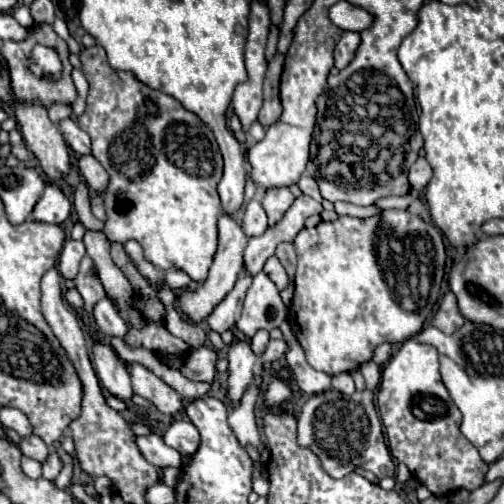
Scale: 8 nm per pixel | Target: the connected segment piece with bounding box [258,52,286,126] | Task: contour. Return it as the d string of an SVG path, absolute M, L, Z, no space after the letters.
M276 52L272 56L272 60L268 62L268 72L264 78L264 104L260 108L258 120L262 122L262 126L270 126L274 124L280 114L282 114L282 104L280 104L280 76L282 76L282 68L284 68L284 54Z

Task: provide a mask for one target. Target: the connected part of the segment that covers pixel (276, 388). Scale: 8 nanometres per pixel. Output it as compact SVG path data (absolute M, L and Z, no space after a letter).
M274 378L274 382L266 388L266 404L268 406L278 406L282 400L288 400L290 398L290 386L278 378Z

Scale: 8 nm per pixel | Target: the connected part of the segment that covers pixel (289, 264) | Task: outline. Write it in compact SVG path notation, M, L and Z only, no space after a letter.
M284 242L284 244L278 244L276 248L276 258L282 262L282 266L286 268L286 274L290 278L290 282L294 282L294 274L296 274L296 252L294 252L294 246Z

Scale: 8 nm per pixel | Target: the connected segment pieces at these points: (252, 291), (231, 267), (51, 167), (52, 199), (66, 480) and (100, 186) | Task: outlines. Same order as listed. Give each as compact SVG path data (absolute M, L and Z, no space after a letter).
M258 272L246 292L244 310L240 320L236 322L236 330L244 336L244 340L250 340L258 330L270 332L284 320L286 306L280 298L280 292L264 272Z
M222 214L218 220L218 252L214 256L214 264L210 266L208 278L204 282L200 282L196 288L186 288L186 290L178 292L178 298L176 298L176 308L188 322L198 324L198 322L206 320L212 314L212 310L220 304L220 300L224 300L224 296L234 288L238 274L244 268L242 252L246 248L246 242L248 242L248 238L242 232L242 228L234 222L234 218Z
M14 106L20 132L26 148L40 160L44 174L50 180L66 178L70 172L70 150L56 124L48 118L42 106Z
M48 184L44 188L42 198L32 210L32 218L36 222L46 222L46 224L62 224L70 216L72 204L70 200L62 194L62 190L54 184Z
M58 448L58 454L60 454L62 462L64 462L64 468L62 468L62 472L52 480L52 484L54 484L56 488L60 488L60 490L66 490L66 488L70 486L70 480L72 480L72 456L68 456L62 448Z
M88 154L88 156L80 156L78 166L86 184L96 192L104 192L108 184L108 172L102 168L102 164L92 154Z

